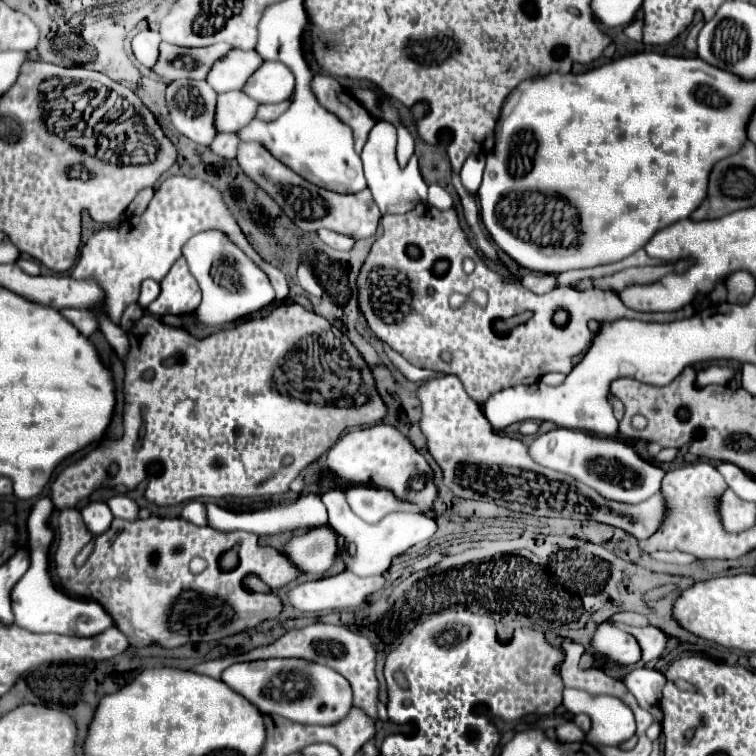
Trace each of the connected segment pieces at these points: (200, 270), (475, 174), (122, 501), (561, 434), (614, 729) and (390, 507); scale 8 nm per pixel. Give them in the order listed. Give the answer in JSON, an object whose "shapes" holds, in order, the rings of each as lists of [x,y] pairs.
{"shapes":[[[[204,231],[194,235],[184,245],[184,255],[188,267],[202,289],[202,301],[194,312],[198,325],[220,327],[224,323],[246,317],[262,307],[268,307],[274,299],[274,287],[270,285],[268,275],[240,251],[222,231]]],[[[483,153],[470,155],[468,159],[464,161],[462,171],[460,171],[460,177],[462,177],[464,187],[466,187],[470,193],[476,193],[476,191],[478,191],[480,181],[482,181],[485,164],[486,156]]],[[[114,495],[106,503],[108,503],[110,511],[114,513],[114,517],[128,519],[128,521],[132,521],[132,519],[138,517],[138,505],[132,499],[128,499],[126,495]]],[[[572,429],[538,433],[530,443],[530,455],[536,463],[572,475],[576,481],[582,481],[588,487],[596,489],[602,497],[620,503],[640,503],[648,499],[660,489],[660,481],[664,477],[664,469],[650,461],[644,461],[628,441],[620,437],[596,437]]],[[[564,689],[564,701],[562,701],[562,705],[572,715],[578,715],[578,713],[590,715],[592,727],[586,733],[586,741],[592,743],[592,745],[604,745],[604,747],[612,745],[612,747],[618,747],[618,745],[622,745],[624,741],[628,741],[634,735],[634,729],[636,729],[634,713],[618,697],[612,697],[612,695],[590,695],[588,691],[580,691],[580,689]]],[[[352,485],[352,511],[368,521],[368,523],[378,523],[384,515],[394,513],[394,511],[414,511],[422,513],[418,505],[398,501],[392,491],[380,489],[380,487],[366,487],[366,485]]]]}

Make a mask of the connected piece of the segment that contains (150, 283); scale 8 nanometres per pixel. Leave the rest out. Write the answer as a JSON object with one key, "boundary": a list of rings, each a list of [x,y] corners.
{"boundary":[[[146,279],[142,283],[142,291],[140,291],[140,299],[138,303],[146,309],[160,295],[160,284],[154,279]]]}

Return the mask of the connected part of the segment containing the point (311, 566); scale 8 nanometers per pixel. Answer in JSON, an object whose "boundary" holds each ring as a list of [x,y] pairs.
{"boundary":[[[318,526],[300,537],[294,537],[282,553],[288,555],[302,573],[320,575],[337,557],[337,539],[338,535],[332,527]]]}

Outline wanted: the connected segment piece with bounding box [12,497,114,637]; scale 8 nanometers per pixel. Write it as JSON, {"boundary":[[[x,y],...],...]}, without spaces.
{"boundary":[[[40,497],[34,503],[34,509],[28,517],[28,543],[30,543],[30,569],[28,573],[16,583],[12,589],[12,609],[14,609],[14,623],[34,633],[60,633],[60,635],[76,635],[76,637],[92,637],[100,635],[108,627],[114,627],[114,619],[104,611],[98,601],[76,599],[60,589],[56,589],[52,575],[50,575],[50,559],[48,551],[54,539],[54,531],[50,529],[50,515],[54,505],[48,497]]]}

